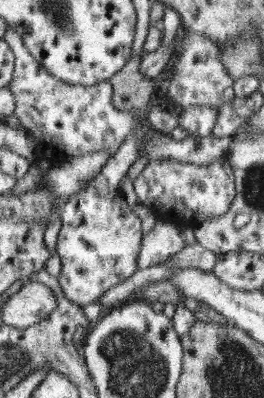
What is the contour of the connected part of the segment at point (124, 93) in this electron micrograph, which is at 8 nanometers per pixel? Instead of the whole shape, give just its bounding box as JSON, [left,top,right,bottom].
[110,51,154,115]

